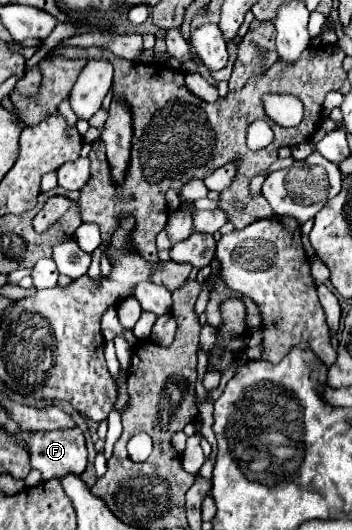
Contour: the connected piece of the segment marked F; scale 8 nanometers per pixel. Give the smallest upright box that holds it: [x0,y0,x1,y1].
[20,427,88,479]

